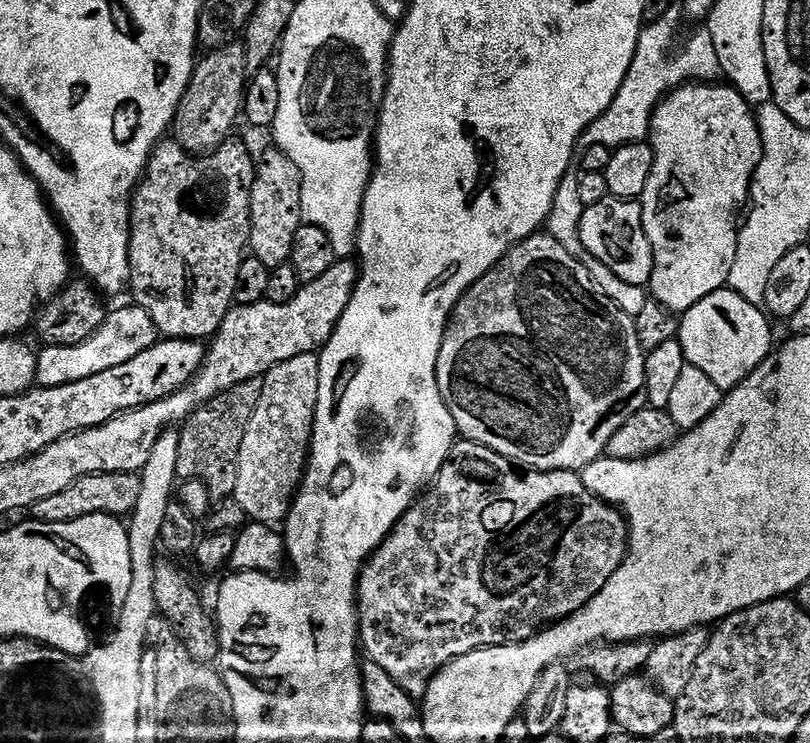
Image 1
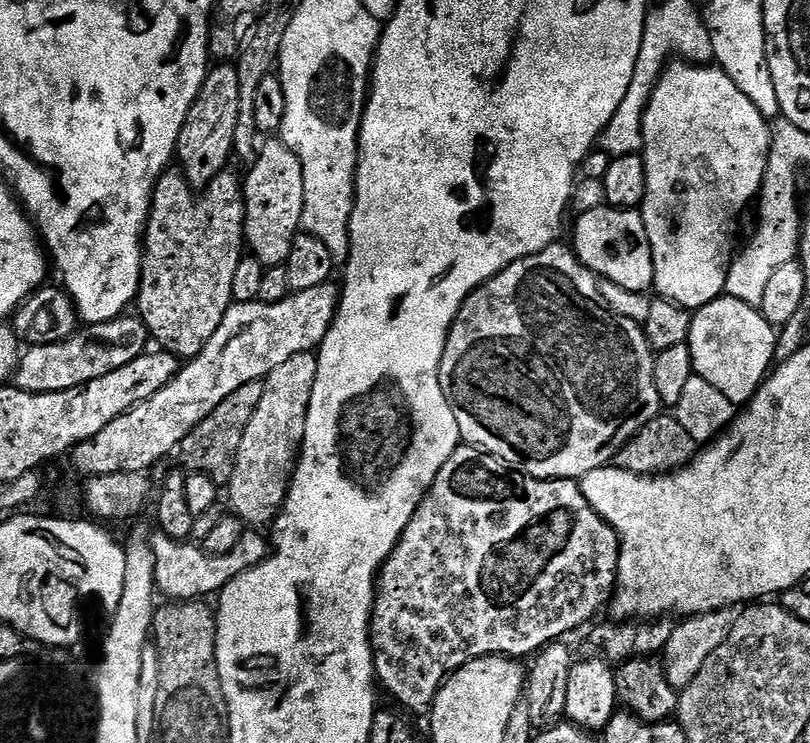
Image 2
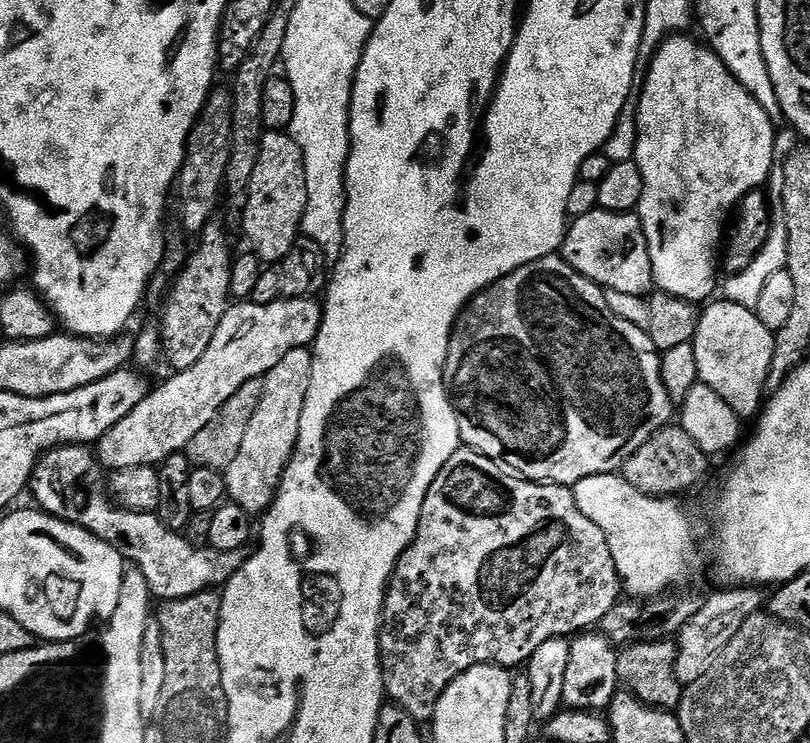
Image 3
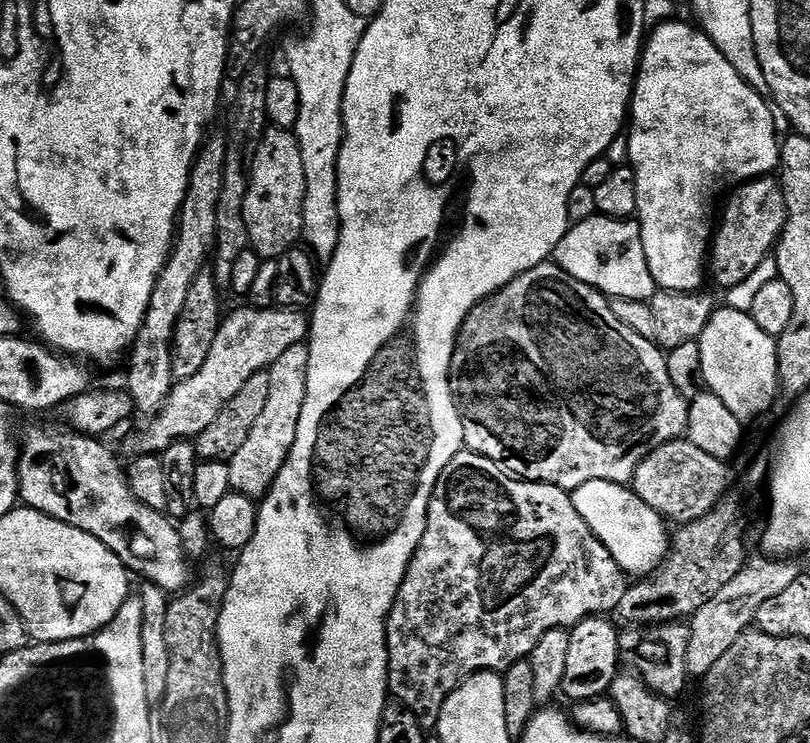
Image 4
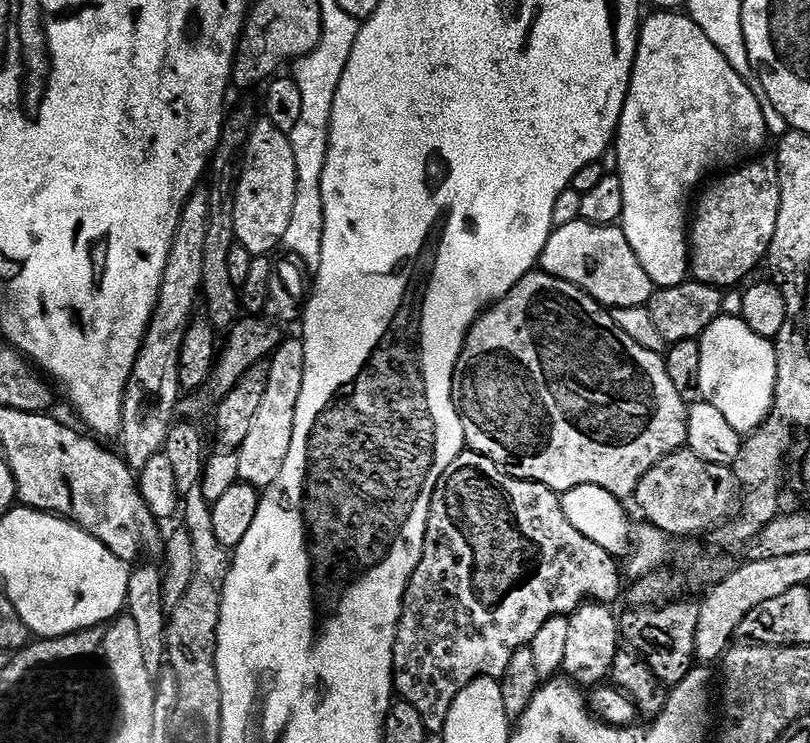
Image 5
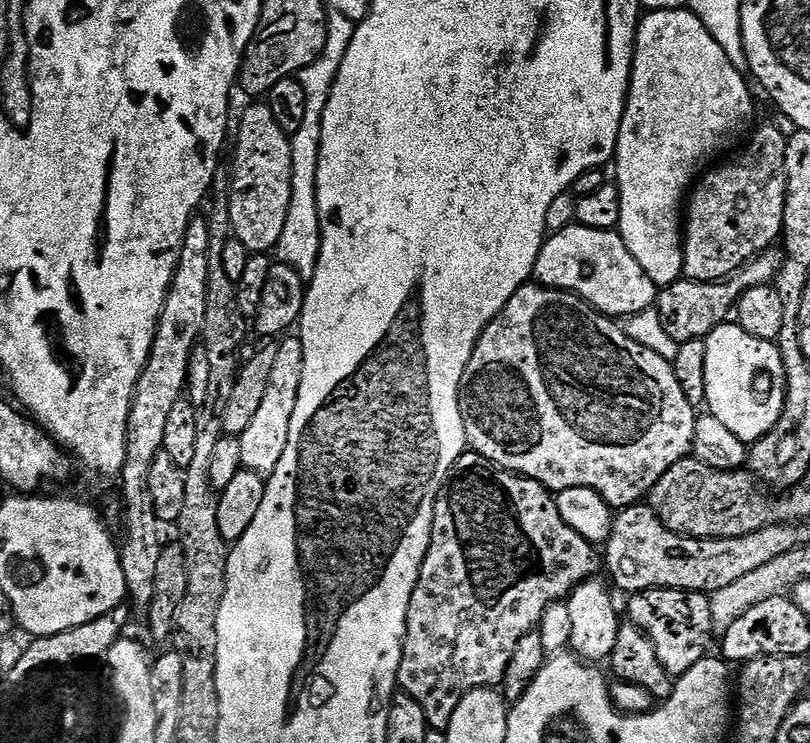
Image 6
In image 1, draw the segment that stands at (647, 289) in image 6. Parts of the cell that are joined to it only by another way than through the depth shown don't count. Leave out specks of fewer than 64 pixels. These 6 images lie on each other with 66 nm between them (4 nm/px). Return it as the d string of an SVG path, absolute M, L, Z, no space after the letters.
M613 200L598 202L598 206L585 208L580 223L580 237L584 251L590 253L602 266L614 270L622 282L639 288L651 285L654 274L654 250L642 222L642 210L635 200Z

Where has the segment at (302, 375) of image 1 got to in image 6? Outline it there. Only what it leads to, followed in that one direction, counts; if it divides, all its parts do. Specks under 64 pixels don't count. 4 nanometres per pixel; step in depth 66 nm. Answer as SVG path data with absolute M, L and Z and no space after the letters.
M285 335L278 343L278 355L274 358L274 367L270 369L270 383L257 414L239 437L242 444L241 462L247 471L267 478L278 462L282 462L282 453L286 451L286 442L290 438L290 418L294 418L294 406L298 406L298 386L302 386L303 365L304 347L299 335Z

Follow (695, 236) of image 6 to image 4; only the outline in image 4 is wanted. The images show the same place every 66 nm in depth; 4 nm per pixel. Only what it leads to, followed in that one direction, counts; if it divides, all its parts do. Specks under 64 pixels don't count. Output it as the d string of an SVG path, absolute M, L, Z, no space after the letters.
M760 176L756 180L747 180L744 184L741 184L727 193L726 199L728 201L723 204L718 212L718 219L714 224L714 231L712 233L712 242L708 249L708 263L706 265L707 275L720 288L732 288L732 290L739 289L742 282L746 282L746 278L750 278L750 274L754 274L754 270L758 270L758 266L762 266L762 262L769 259L773 255L776 247L776 242L780 238L780 231L784 229L784 223L788 221L788 215L786 214L786 202L784 201L784 190L780 186L779 179L773 178L772 176Z

